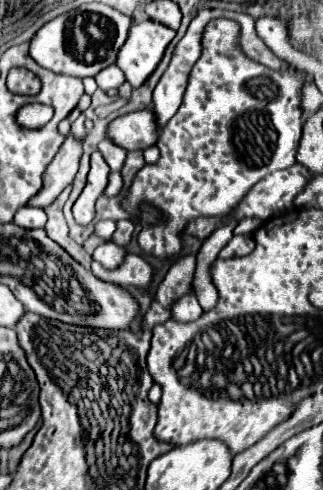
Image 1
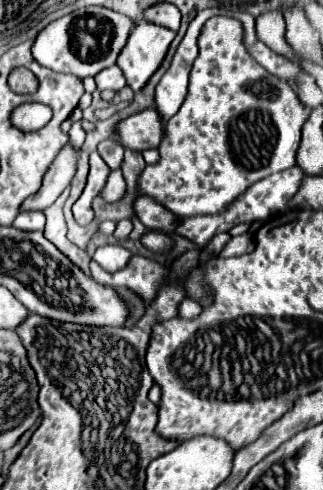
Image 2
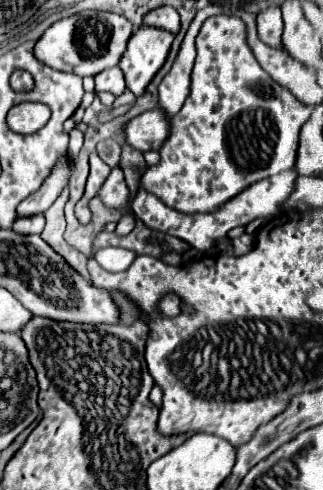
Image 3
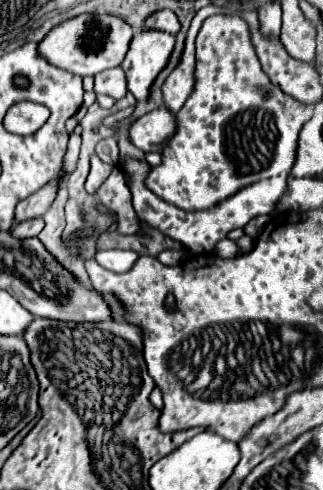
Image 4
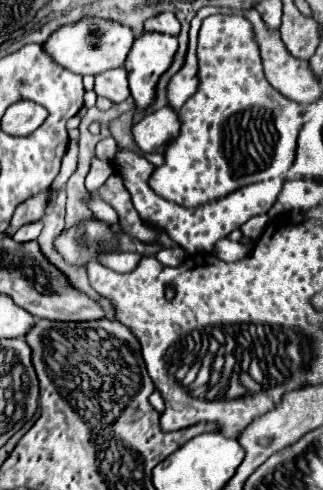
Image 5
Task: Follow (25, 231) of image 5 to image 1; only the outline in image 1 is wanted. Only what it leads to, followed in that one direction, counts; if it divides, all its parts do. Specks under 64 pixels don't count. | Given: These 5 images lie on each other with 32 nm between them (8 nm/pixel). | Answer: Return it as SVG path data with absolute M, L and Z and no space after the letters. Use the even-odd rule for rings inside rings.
M22 206L18 208L14 222L22 228L44 228L46 224L46 212L44 208L36 208L36 206Z

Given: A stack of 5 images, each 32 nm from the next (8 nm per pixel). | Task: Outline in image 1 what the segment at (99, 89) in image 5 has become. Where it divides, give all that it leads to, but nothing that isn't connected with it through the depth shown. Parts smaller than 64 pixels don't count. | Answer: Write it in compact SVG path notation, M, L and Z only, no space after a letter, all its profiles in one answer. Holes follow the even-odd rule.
M116 64L100 70L100 74L96 76L96 84L98 84L98 88L102 88L102 90L120 88L122 82L124 82L124 74L122 74L122 70L120 70Z

